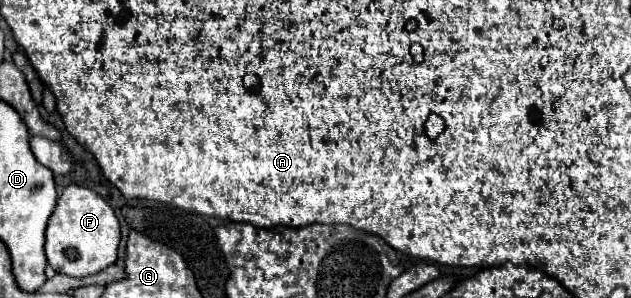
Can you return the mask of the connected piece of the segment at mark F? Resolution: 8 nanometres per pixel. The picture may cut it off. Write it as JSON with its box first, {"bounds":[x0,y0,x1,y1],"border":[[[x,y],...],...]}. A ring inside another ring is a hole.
{"bounds":[45,184,121,278],"border":[[[69,184],[57,200],[57,208],[49,218],[45,238],[49,266],[59,274],[83,278],[99,274],[107,266],[115,264],[121,242],[121,228],[113,208],[97,192]]]}

